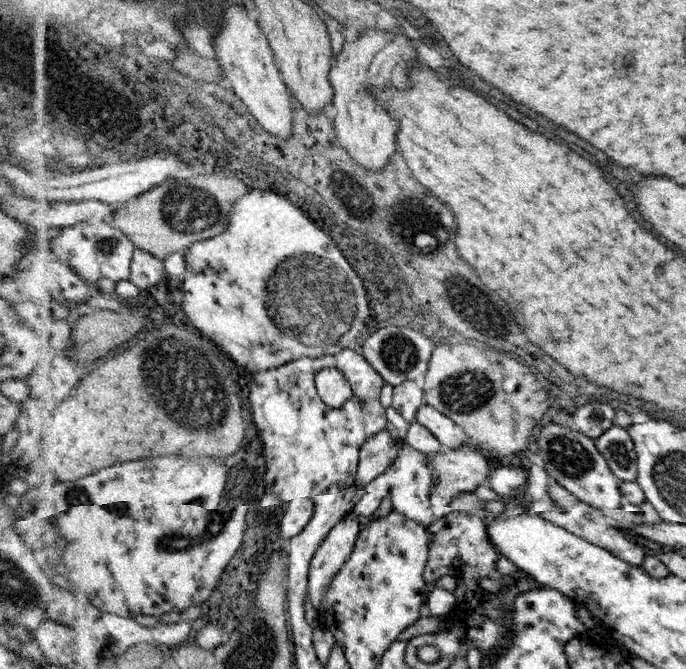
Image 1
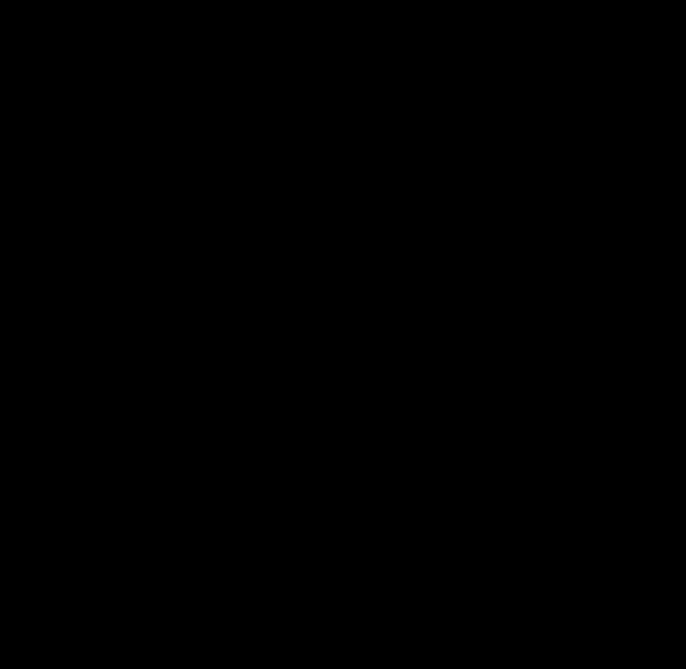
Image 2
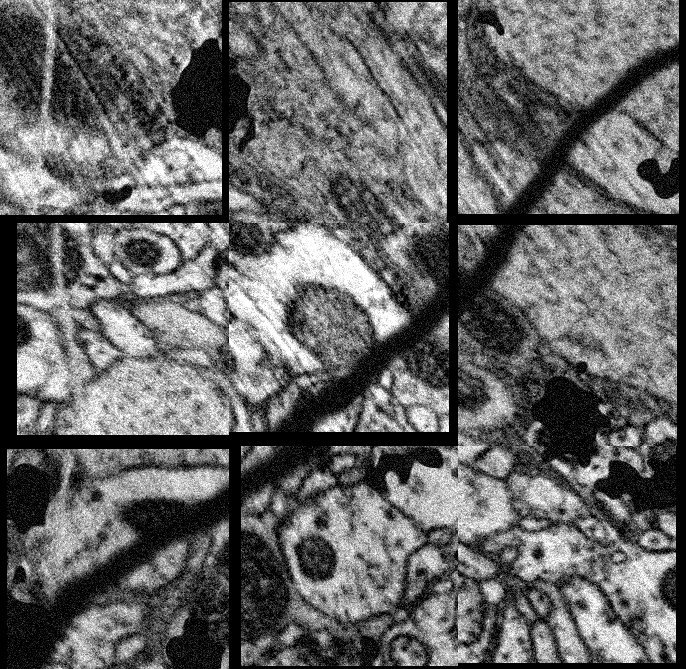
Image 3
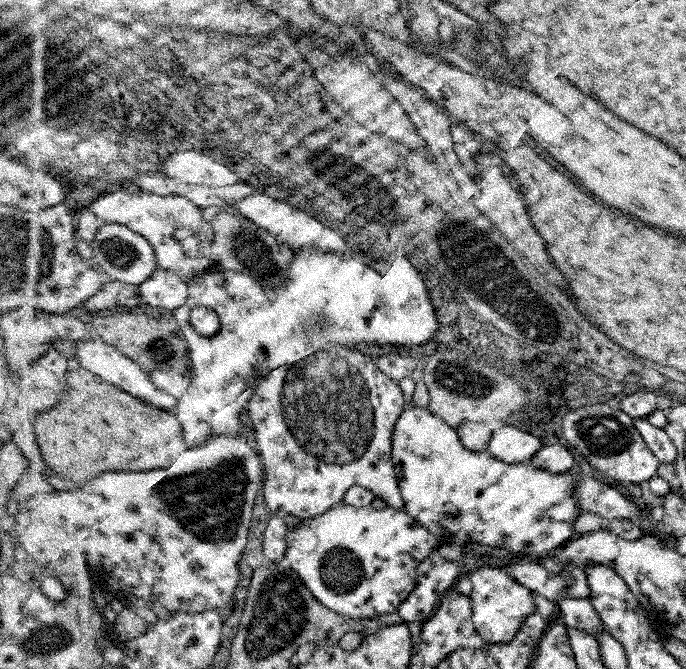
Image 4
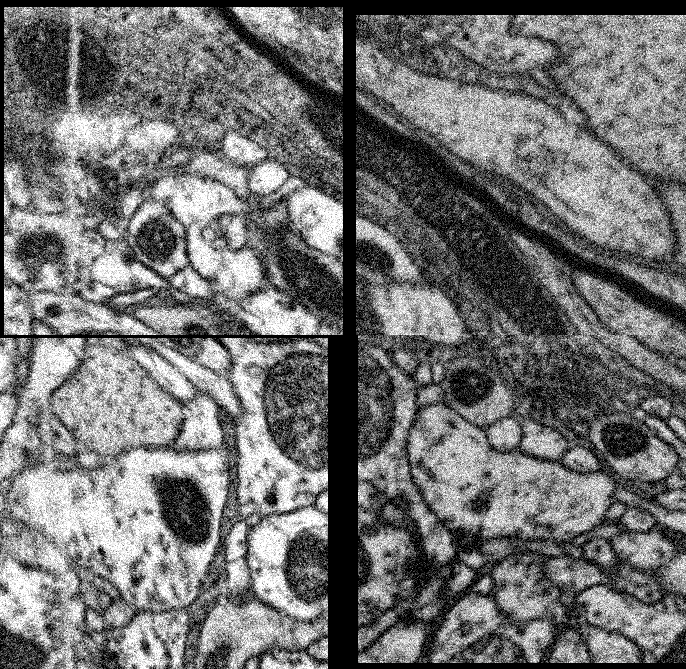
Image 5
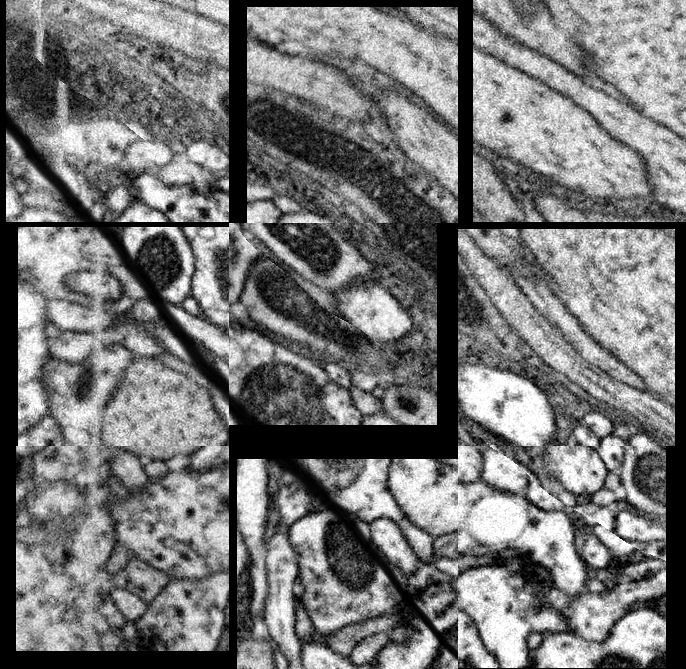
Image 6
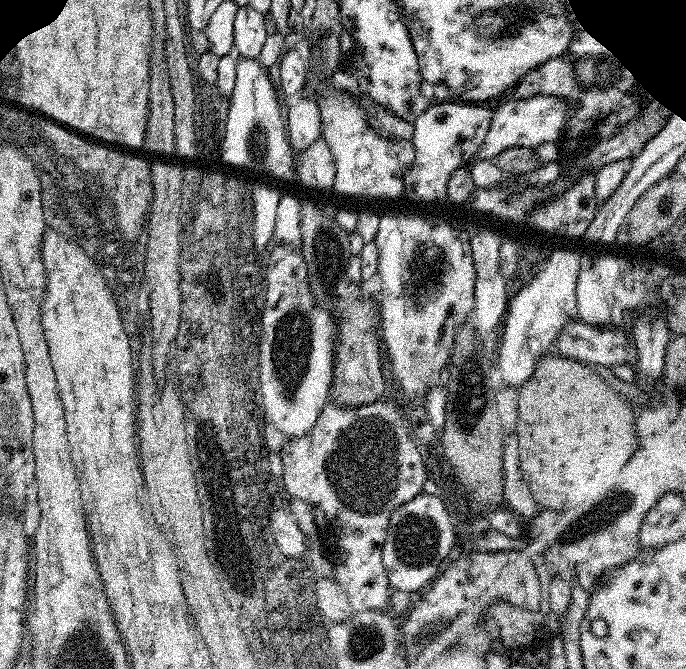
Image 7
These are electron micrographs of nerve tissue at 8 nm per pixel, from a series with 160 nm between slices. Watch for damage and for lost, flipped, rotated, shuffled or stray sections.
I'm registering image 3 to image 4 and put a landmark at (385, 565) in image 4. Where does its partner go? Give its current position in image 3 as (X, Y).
(363, 554)

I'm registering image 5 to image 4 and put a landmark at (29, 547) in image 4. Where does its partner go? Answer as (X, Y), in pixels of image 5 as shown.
(32, 523)

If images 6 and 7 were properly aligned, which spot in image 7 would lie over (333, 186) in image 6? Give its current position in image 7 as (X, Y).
(235, 439)

